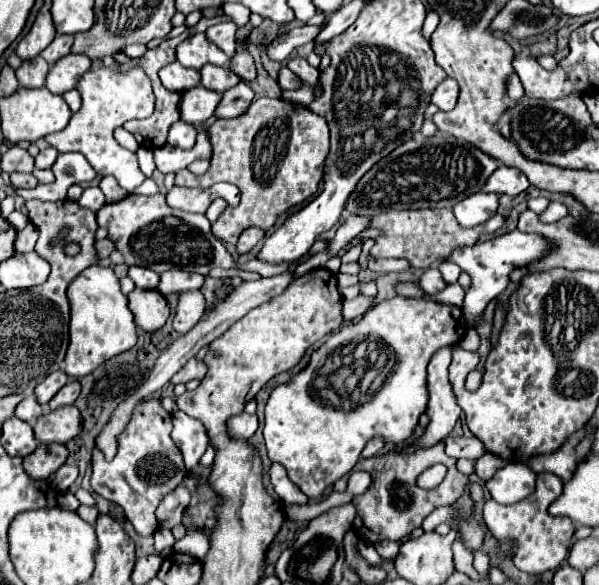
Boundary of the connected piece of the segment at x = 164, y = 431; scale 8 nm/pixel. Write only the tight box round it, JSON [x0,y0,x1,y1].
[92,400,200,536]

